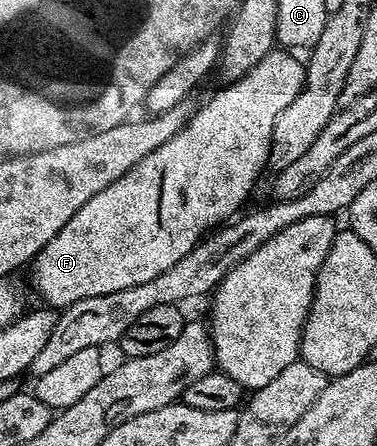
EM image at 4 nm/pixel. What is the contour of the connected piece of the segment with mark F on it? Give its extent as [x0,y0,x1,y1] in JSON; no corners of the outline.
[29,50,304,309]

